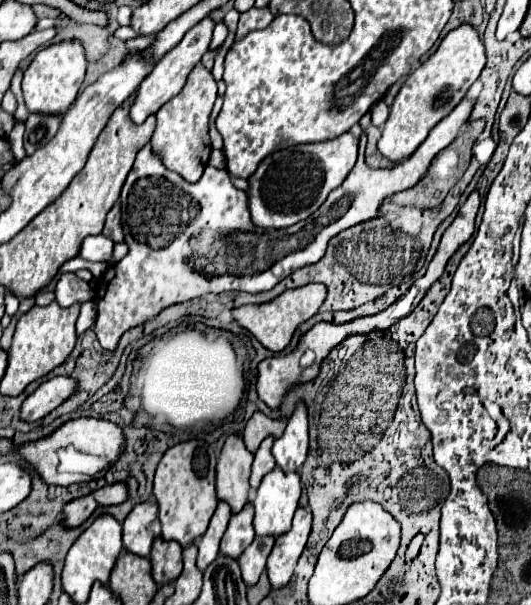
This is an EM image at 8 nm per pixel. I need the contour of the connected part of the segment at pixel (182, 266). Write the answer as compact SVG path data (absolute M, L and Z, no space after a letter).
M462 99L458 107L430 131L426 143L422 143L410 159L396 165L396 169L370 169L364 163L366 133L362 133L360 155L346 181L328 195L324 205L310 219L282 231L266 231L250 221L246 193L232 185L224 169L208 165L198 183L188 183L178 173L164 167L150 143L144 145L120 193L122 225L130 251L122 261L110 265L96 283L98 315L94 333L102 349L114 351L128 329L144 325L170 305L206 293L270 291L296 269L318 263L334 235L376 219L386 197L420 183L432 159L448 147L468 123L474 103L474 99Z

